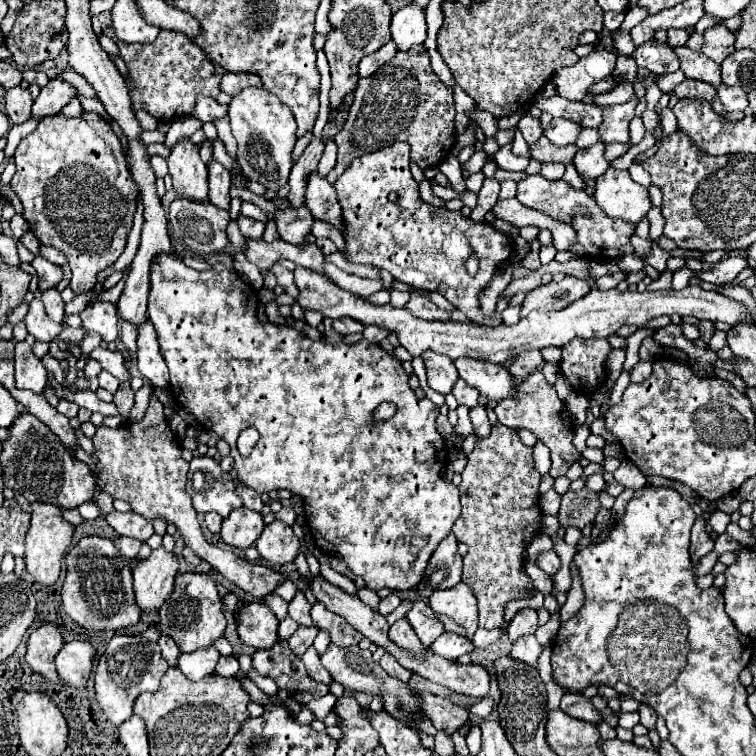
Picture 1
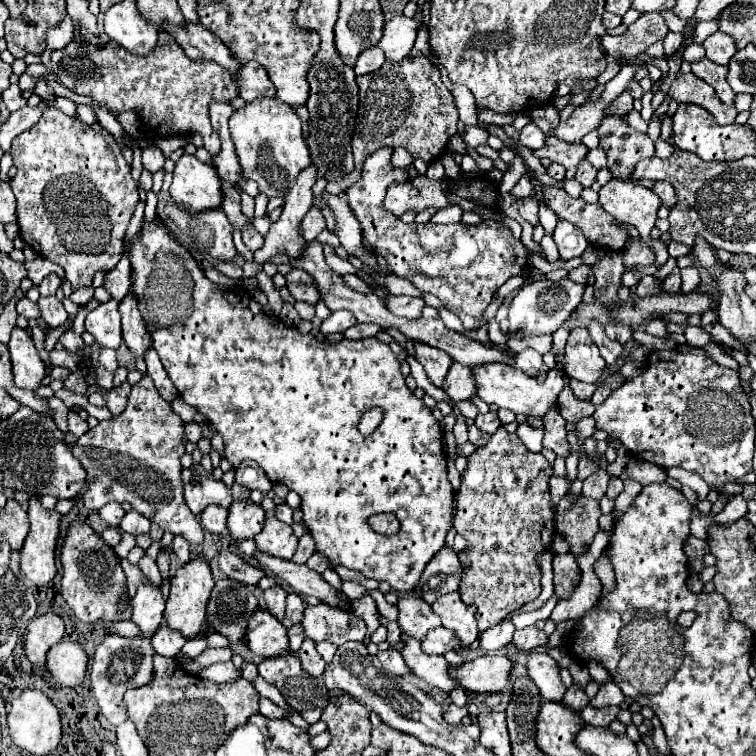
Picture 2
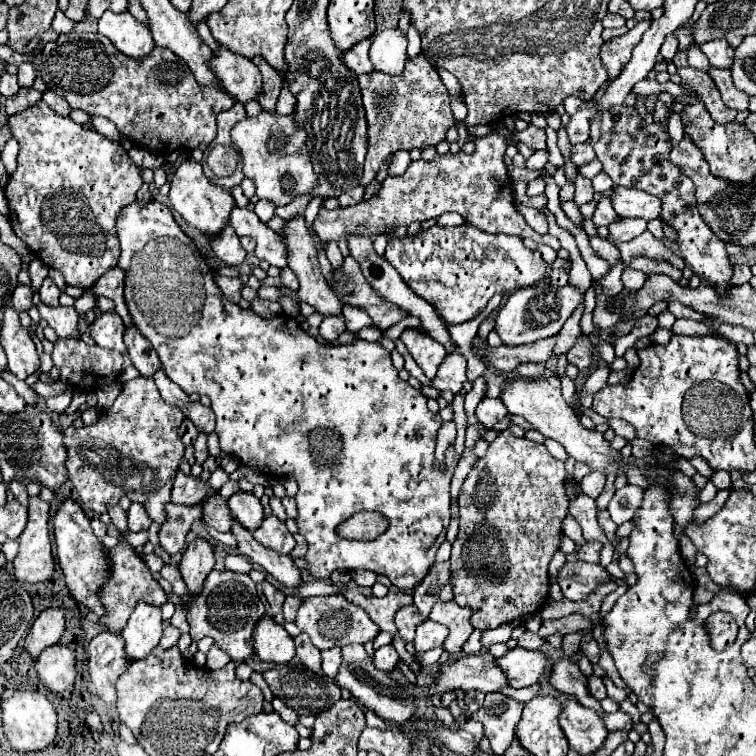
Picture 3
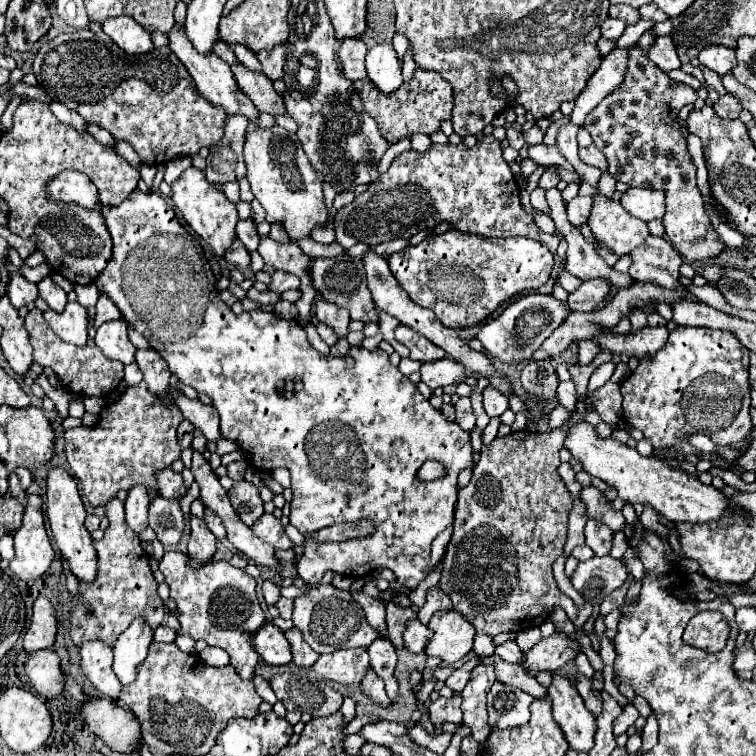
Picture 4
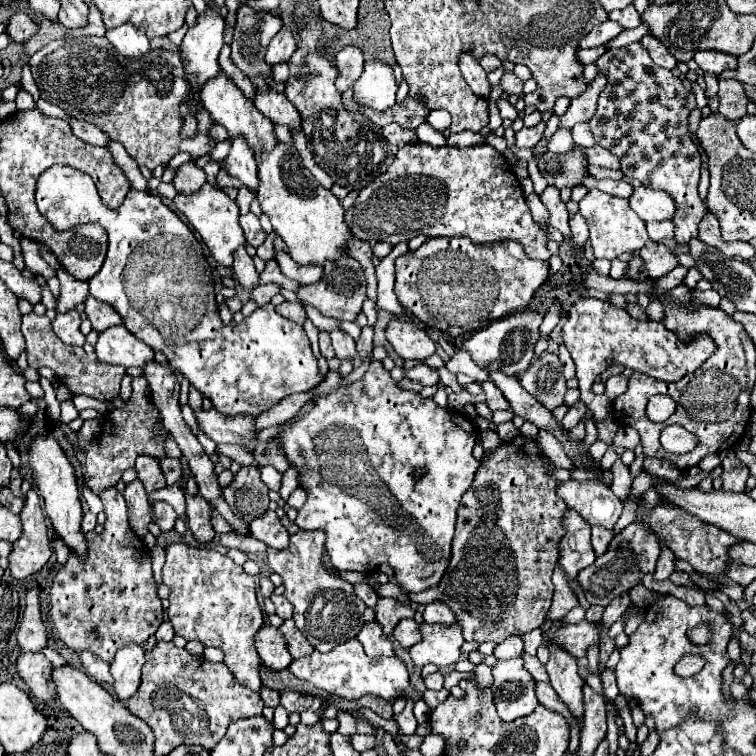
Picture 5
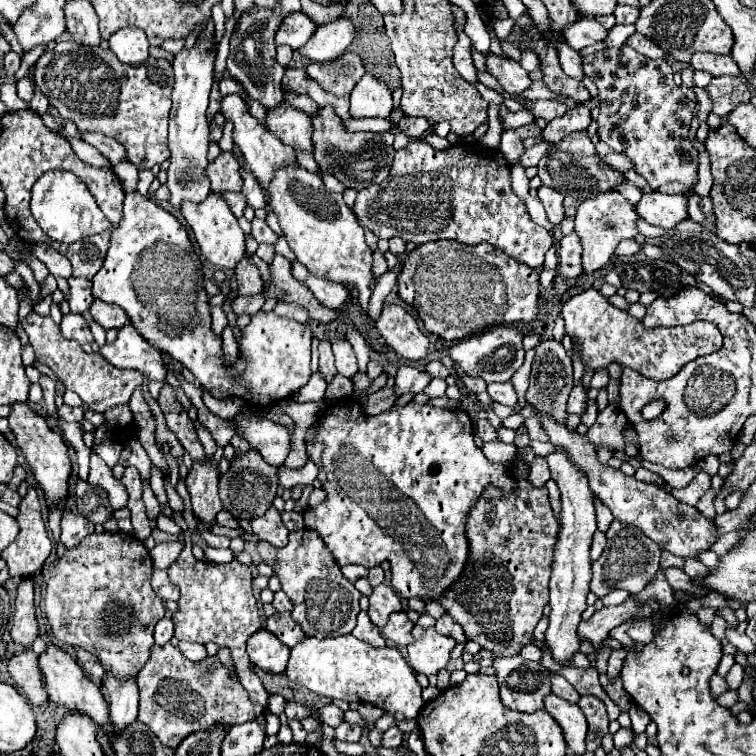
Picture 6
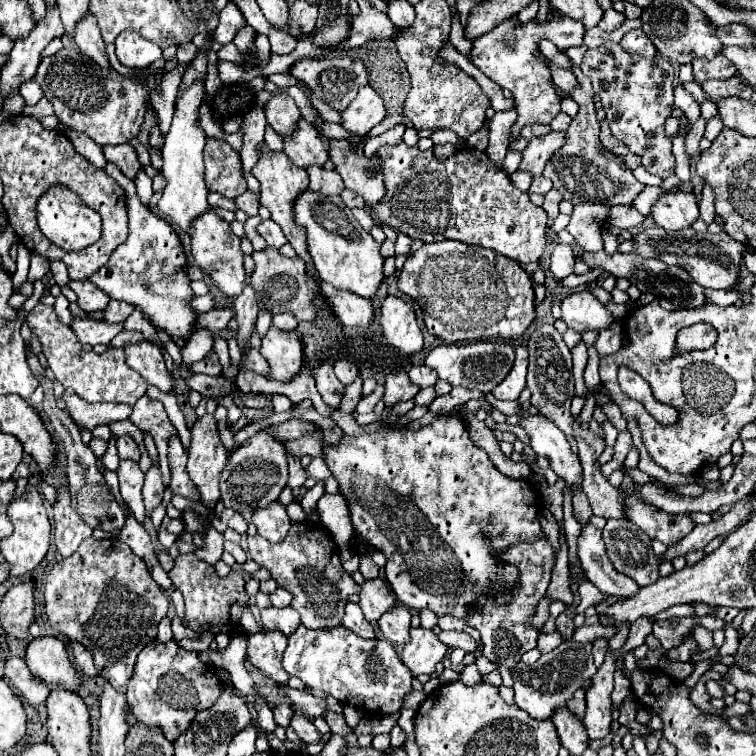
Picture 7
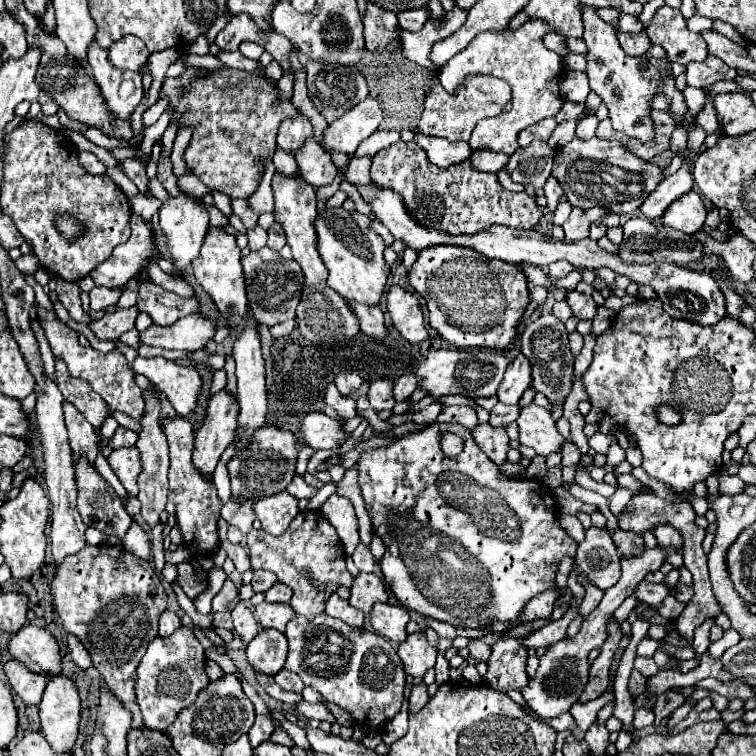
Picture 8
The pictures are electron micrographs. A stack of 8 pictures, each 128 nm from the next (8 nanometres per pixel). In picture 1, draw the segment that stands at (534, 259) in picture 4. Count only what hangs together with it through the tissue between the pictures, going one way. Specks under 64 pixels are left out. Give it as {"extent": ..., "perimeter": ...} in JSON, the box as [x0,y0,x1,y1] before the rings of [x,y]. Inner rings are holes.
{"extent":[334,142,512,325],"perimeter":[[[396,142],[378,152],[356,158],[348,170],[338,176],[334,188],[342,206],[342,236],[346,242],[344,256],[354,264],[388,270],[394,280],[422,290],[440,292],[456,310],[464,312],[468,320],[476,324],[500,325],[500,313],[482,313],[478,292],[486,282],[490,282],[498,266],[510,258],[512,240],[488,224],[478,224],[462,216],[462,212],[450,212],[426,204],[420,198],[418,182],[412,178],[408,164],[408,144]],[[392,192],[398,196],[396,202],[388,200]],[[470,254],[476,254],[480,260],[476,276],[470,276],[464,268]]]}

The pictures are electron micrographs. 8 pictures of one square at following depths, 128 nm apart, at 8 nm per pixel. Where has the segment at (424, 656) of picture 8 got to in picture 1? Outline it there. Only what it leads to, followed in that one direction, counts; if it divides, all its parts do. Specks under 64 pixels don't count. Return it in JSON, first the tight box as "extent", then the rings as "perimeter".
{"extent":[428,582,478,638],"perimeter":[[[458,582],[456,586],[452,586],[448,590],[434,590],[428,600],[430,600],[430,608],[434,612],[450,616],[456,624],[466,628],[468,638],[474,636],[474,632],[478,628],[476,596],[464,582]]]}

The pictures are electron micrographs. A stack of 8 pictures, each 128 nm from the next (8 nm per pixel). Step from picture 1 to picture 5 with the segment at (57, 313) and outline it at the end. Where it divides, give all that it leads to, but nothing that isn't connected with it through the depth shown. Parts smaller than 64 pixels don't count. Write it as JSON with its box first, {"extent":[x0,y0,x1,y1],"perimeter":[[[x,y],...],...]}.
{"extent":[52,310,84,346],"perimeter":[[[70,310],[66,314],[58,314],[52,320],[52,330],[54,334],[64,342],[64,344],[74,344],[74,346],[82,346],[84,334],[80,332],[80,314],[76,310]]]}

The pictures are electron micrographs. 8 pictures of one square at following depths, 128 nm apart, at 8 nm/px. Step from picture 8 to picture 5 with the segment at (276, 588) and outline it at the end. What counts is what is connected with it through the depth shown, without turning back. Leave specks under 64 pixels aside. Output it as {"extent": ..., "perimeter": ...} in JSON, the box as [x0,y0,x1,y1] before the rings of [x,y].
{"extent":[272,596,292,618],"perimeter":[[[272,596],[272,602],[274,602],[274,606],[276,606],[276,614],[280,616],[280,618],[292,618],[292,604],[284,598],[284,596]]]}

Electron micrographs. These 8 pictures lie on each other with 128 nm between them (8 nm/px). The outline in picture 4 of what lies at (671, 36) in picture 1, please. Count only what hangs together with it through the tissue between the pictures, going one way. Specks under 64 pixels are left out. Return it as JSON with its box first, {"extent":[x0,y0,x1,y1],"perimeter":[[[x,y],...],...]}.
{"extent":[648,36,680,70],"perimeter":[[[658,36],[656,44],[652,44],[652,52],[648,56],[660,70],[674,70],[680,68],[680,60],[676,54],[676,46],[670,36]]]}

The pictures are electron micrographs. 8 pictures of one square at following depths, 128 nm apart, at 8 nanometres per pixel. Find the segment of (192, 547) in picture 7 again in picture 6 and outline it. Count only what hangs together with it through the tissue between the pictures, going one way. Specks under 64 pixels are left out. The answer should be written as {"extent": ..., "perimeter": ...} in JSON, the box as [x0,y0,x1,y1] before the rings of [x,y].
{"extent":[204,547,235,564],"perimeter":[[[207,547],[204,550],[204,554],[208,559],[216,563],[222,563],[222,564],[231,562],[235,558],[230,548],[215,549],[212,547]]]}

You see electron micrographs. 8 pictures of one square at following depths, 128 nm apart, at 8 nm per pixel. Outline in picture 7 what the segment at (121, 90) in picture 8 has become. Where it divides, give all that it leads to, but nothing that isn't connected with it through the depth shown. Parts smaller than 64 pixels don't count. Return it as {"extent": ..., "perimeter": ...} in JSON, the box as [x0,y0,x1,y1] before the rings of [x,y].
{"extent":[74,12,108,66],"perimeter":[[[86,12],[84,18],[76,24],[74,28],[74,42],[80,48],[82,54],[90,56],[92,60],[96,60],[100,66],[108,66],[108,58],[106,58],[106,50],[104,50],[104,40],[100,36],[96,18]]]}

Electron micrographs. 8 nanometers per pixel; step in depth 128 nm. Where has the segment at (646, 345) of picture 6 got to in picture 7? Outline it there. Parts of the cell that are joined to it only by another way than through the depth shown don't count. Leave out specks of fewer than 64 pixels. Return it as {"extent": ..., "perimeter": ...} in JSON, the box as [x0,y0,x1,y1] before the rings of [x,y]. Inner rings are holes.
{"extent":[562,290,718,354],"perimeter":[[[590,290],[574,292],[562,300],[562,320],[576,332],[606,330],[616,318],[596,300]],[[698,322],[678,332],[674,352],[682,354],[682,352],[692,352],[692,350],[706,350],[716,342],[716,338],[718,338],[718,332],[714,326]]]}

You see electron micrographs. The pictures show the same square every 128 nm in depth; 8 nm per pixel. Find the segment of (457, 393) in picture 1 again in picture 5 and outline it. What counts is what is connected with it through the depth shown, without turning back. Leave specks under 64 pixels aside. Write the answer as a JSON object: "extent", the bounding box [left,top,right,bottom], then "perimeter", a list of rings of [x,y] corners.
{"extent":[406,366,440,386],"perimeter":[[[416,366],[412,370],[406,370],[406,378],[420,382],[422,386],[436,386],[440,382],[440,376],[434,368],[428,366]]]}

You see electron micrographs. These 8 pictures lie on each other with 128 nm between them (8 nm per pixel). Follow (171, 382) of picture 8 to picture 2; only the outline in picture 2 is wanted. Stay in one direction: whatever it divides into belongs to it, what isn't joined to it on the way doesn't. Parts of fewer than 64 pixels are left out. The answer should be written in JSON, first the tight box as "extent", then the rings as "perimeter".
{"extent":[86,298,122,348],"perimeter":[[[110,298],[108,302],[98,304],[94,310],[90,310],[86,316],[86,330],[104,348],[118,348],[122,342],[118,302]]]}

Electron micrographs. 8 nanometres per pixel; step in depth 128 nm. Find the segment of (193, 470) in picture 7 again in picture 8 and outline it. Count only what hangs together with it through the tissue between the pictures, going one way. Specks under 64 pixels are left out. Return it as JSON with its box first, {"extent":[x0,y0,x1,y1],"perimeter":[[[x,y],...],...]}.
{"extent":[192,390,238,478],"perimeter":[[[226,390],[212,396],[206,408],[206,418],[202,426],[196,430],[192,464],[196,470],[210,478],[214,468],[224,454],[226,446],[236,436],[236,418],[238,418],[238,402]]]}

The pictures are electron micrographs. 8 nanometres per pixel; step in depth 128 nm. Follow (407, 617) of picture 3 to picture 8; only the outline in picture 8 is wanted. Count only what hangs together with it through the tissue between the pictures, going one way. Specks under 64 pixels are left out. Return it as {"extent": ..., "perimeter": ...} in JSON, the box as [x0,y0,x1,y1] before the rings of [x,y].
{"extent":[350,574,388,614],"perimeter":[[[376,574],[356,576],[350,592],[352,592],[350,604],[362,610],[364,614],[368,614],[376,602],[388,602],[388,590]]]}

